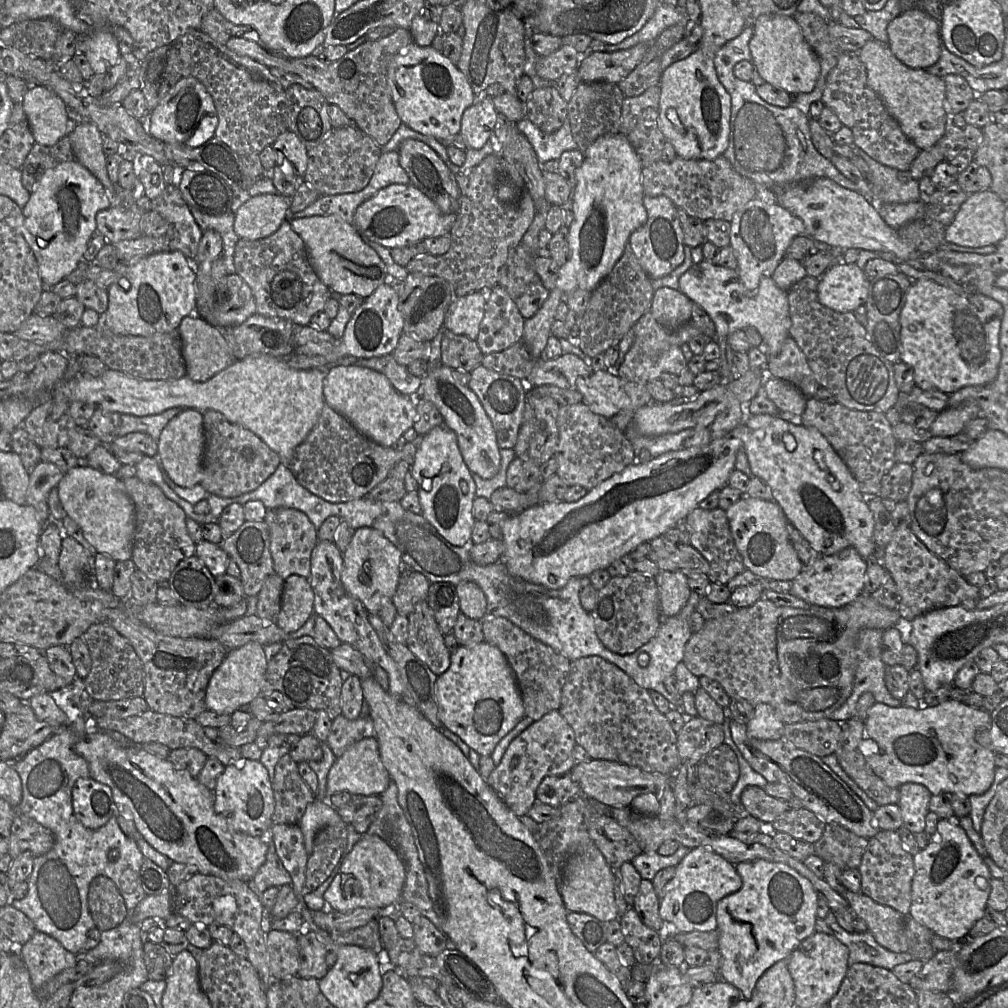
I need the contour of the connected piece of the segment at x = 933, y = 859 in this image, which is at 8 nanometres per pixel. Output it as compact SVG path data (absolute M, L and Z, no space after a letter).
M959 818L940 819L937 824L938 837L935 837L926 848L913 854L915 873L911 887L911 906L909 916L907 916L912 917L935 935L949 940L967 936L974 924L983 917L992 880L989 868L974 848L964 829L957 823L957 819Z

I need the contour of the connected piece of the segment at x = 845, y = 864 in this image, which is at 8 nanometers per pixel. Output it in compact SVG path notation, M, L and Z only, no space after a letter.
M826 824L823 835L814 843L815 854L841 870L858 869L868 840L836 824Z

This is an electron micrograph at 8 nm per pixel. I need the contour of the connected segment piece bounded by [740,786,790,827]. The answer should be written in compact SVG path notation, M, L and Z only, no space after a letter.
M748 786L741 793L740 809L760 820L765 827L785 814L790 808L787 801L768 795L759 786Z

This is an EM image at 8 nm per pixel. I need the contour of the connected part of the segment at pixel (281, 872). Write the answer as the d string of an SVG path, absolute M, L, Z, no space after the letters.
M271 837L269 838L266 860L254 878L248 883L256 894L262 894L270 887L279 888L285 884L292 884L291 876L278 857Z

